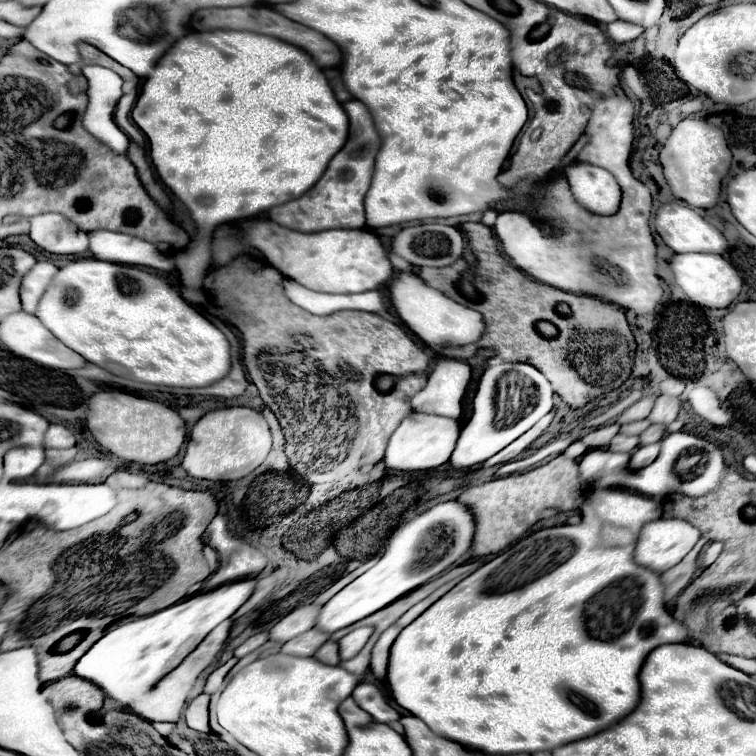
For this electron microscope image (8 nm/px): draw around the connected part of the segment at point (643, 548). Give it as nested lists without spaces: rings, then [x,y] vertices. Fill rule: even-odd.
[[[656,519],[642,527],[634,551],[638,565],[664,573],[680,563],[698,543],[700,531],[682,519]]]

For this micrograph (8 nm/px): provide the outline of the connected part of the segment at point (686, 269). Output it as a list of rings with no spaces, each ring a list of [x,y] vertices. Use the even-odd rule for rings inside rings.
[[[684,253],[684,255],[674,255],[670,261],[670,269],[674,273],[676,285],[682,289],[686,299],[694,305],[708,307],[708,309],[722,309],[728,307],[742,291],[742,277],[738,269],[726,261],[722,254],[713,253]]]

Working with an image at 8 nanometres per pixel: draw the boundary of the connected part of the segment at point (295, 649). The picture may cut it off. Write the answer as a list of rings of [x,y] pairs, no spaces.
[[[310,629],[294,639],[290,639],[288,643],[282,645],[282,653],[286,655],[298,655],[298,657],[310,657],[314,655],[326,641],[330,639],[330,633],[324,633],[320,629]]]

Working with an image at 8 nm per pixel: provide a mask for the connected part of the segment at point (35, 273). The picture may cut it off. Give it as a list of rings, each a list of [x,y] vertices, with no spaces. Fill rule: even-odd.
[[[38,261],[24,277],[20,297],[22,297],[22,309],[28,313],[34,313],[38,307],[40,297],[44,295],[46,287],[50,285],[52,277],[56,275],[58,267],[50,261]]]

